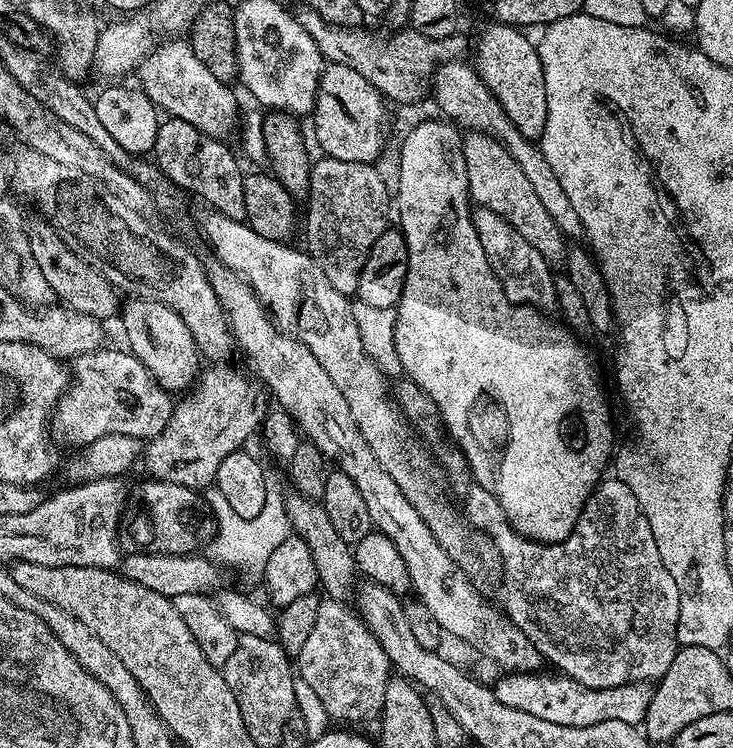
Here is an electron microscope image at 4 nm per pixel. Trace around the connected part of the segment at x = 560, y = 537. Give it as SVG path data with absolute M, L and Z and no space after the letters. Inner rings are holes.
M439 118L424 119L420 125L415 126L408 136L399 141L400 157L404 162L410 160L428 160L421 166L420 172L424 176L457 176L457 180L416 180L414 173L404 170L401 174L400 192L394 197L394 212L400 215L398 227L404 233L406 246L408 247L408 273L404 289L400 295L400 303L396 305L396 329L394 330L394 346L397 347L398 358L401 360L403 375L414 381L438 406L438 410L444 419L444 427L451 439L459 447L464 449L468 459L468 467L472 469L472 478L475 483L490 490L494 498L498 498L498 506L506 514L510 526L520 536L525 536L528 540L534 540L537 544L560 544L572 533L572 528L580 517L580 511L584 508L584 503L590 498L590 494L596 489L605 475L604 467L609 467L612 452L612 408L608 405L608 400L604 397L604 392L600 389L600 380L596 377L596 368L592 365L592 360L588 357L586 349L580 345L581 337L577 333L569 330L563 323L555 324L543 311L537 307L529 307L527 304L512 304L507 300L503 293L503 287L491 269L490 262L487 261L486 254L483 253L483 246L478 238L478 233L472 222L472 211L470 207L470 197L468 194L468 181L460 178L464 174L464 166L460 161L460 146L462 143L462 132L457 125L447 119ZM571 412L576 412L580 419L580 428L584 431L584 445L580 449L571 448L564 441L564 436L560 433L560 427L564 424L564 419Z

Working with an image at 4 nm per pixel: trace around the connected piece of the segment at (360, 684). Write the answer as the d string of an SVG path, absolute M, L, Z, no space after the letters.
M325 599L318 606L314 630L310 630L310 638L306 638L306 646L302 646L298 657L298 676L306 682L306 686L310 686L310 690L314 690L314 694L318 694L318 702L322 702L333 721L364 720L371 712L373 715L380 711L380 703L384 701L384 691L390 679L390 665L386 650L382 650L376 635L355 611L350 612L344 607L341 601L330 599Z

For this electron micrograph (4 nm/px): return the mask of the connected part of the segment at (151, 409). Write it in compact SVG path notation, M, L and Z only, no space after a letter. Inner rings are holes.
M101 346L96 352L75 357L70 364L70 383L64 389L64 440L83 446L106 434L122 434L142 442L153 440L166 424L174 407L173 397L148 373L146 366L127 350Z

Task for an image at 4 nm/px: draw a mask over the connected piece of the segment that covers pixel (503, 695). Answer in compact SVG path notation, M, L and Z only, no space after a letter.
M504 674L496 680L494 691L498 702L526 710L534 718L558 722L558 726L594 726L594 722L626 722L643 725L647 706L653 694L653 685L643 680L637 684L623 684L613 688L587 688L563 674Z

